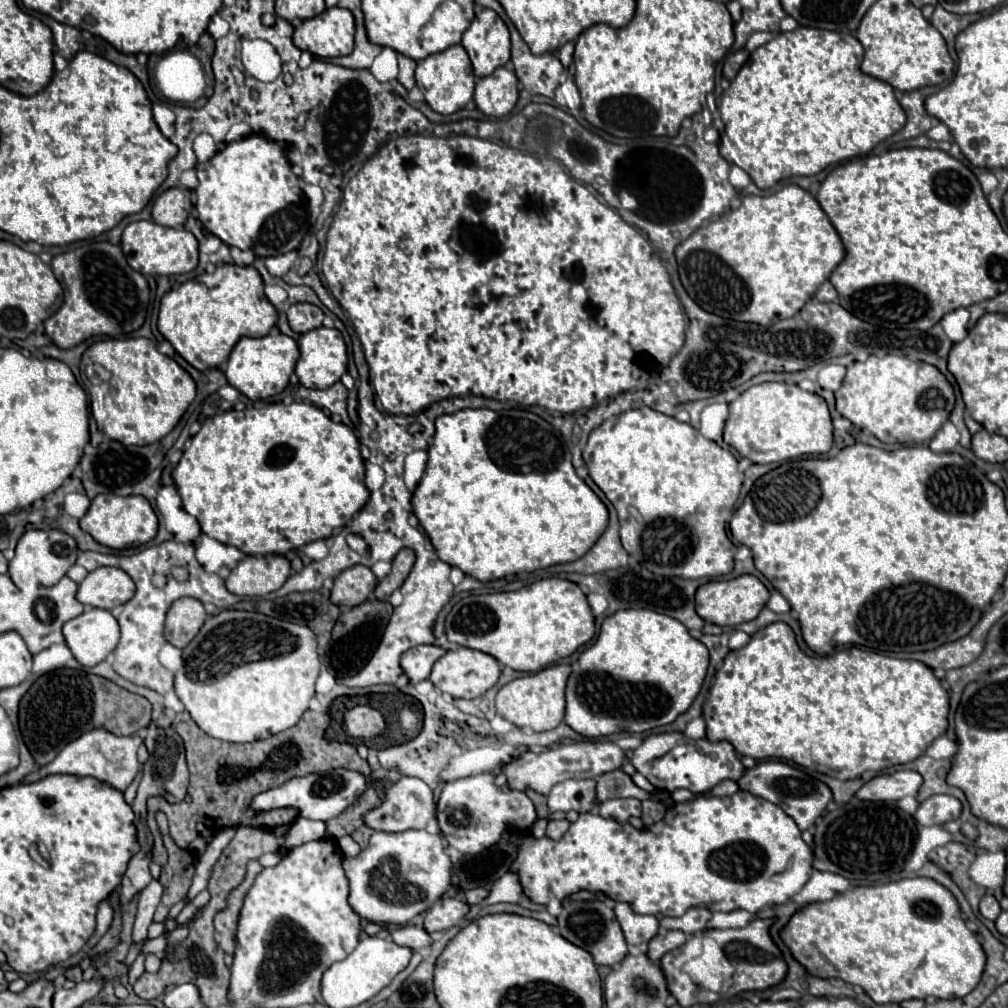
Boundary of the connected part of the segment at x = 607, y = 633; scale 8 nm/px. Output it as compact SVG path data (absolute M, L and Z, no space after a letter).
M625 609L615 611L603 621L599 637L579 655L577 665L567 681L565 723L579 735L595 739L619 731L643 733L673 723L691 707L701 691L709 667L709 651L701 641L689 635L681 621L649 609Z

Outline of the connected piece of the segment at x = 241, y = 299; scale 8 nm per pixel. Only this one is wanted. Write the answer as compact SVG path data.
M217 265L217 271L197 275L191 281L181 283L179 287L173 287L167 291L161 299L161 311L159 311L159 323L157 329L161 335L175 347L175 351L191 363L195 369L211 369L219 367L229 359L229 353L233 345L241 337L265 337L271 327L277 323L278 312L273 309L269 301L265 301L263 293L263 279L255 267L239 267L239 265Z

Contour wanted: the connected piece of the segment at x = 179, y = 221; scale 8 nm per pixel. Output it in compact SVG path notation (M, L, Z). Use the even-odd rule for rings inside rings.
M173 187L173 189L163 191L155 199L153 221L159 225L165 225L165 227L183 227L191 209L193 209L193 205L191 205L189 197L179 187Z

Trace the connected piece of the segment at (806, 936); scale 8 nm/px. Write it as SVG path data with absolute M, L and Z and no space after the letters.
M913 877L913 879L901 879L901 881L891 881L885 885L871 885L871 887L855 887L851 891L839 893L835 899L831 901L823 901L823 903L811 903L807 907L803 907L801 911L797 911L793 915L793 919L787 923L787 927L781 931L781 937L785 941L785 945L793 951L793 957L813 975L829 979L843 979L845 983L851 985L859 985L865 989L865 993L879 1005L883 1003L901 1003L907 999L955 999L955 997L965 997L967 993L971 993L977 983L981 981L981 975L985 971L985 951L977 939L977 935L965 925L963 917L961 917L961 909L957 899L953 897L953 893L949 893L949 889L945 889L941 883L929 879L929 877Z

